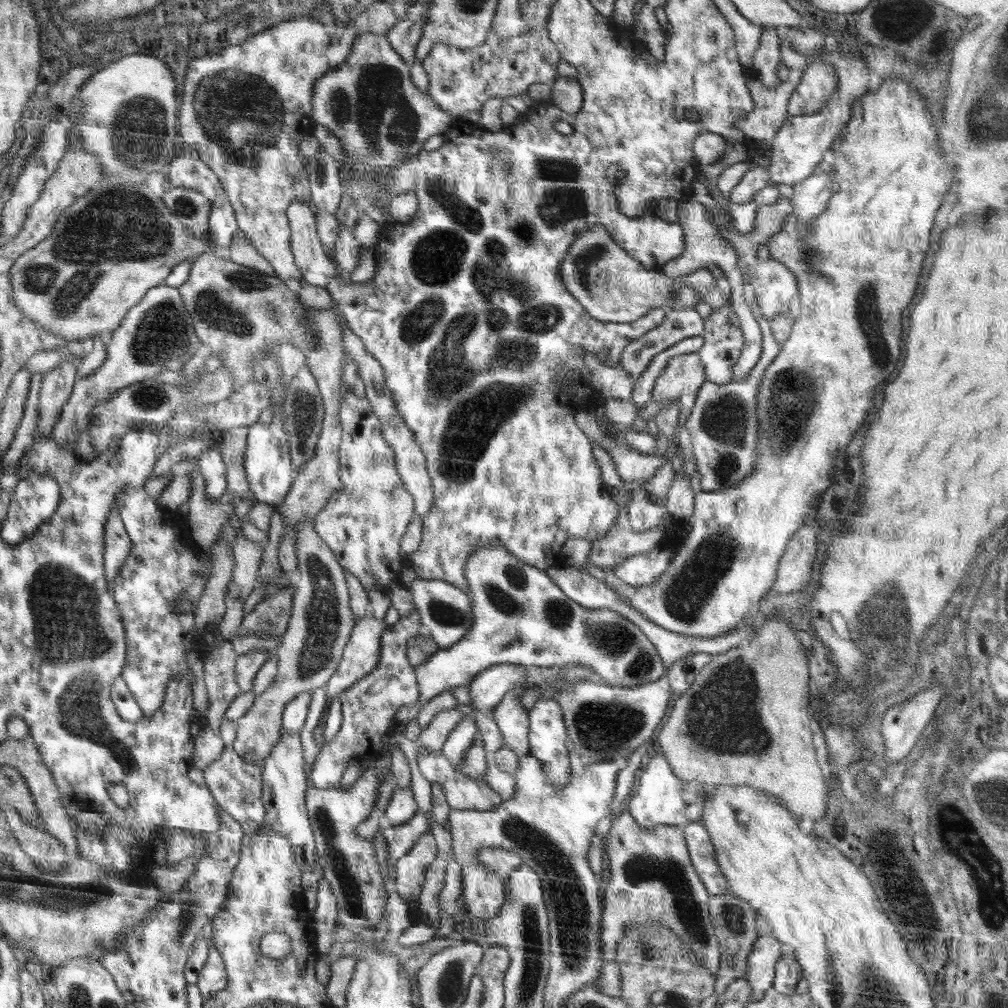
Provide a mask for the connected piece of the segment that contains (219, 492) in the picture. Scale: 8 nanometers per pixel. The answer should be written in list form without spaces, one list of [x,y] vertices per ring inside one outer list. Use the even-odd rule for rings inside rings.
[[[206,448],[201,457],[201,469],[206,484],[208,499],[220,499],[227,490],[226,466],[218,450]]]

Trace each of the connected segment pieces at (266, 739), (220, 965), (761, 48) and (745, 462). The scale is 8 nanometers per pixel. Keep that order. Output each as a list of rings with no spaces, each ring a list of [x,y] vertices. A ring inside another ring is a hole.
[[[306,518],[299,524],[295,538],[296,591],[287,629],[274,654],[277,657],[277,675],[274,682],[255,698],[248,712],[236,720],[236,738],[231,744],[238,759],[261,768],[280,738],[284,708],[297,694],[315,691],[330,680],[357,623],[350,610],[345,572],[328,545],[314,530],[312,519]]]
[[[213,946],[209,949],[206,964],[200,970],[198,981],[195,985],[199,988],[205,999],[219,993],[227,985],[224,961],[219,950]]]
[[[766,27],[762,31],[760,44],[754,51],[751,67],[758,72],[758,81],[766,88],[774,88],[780,83],[777,75],[781,58],[781,33],[779,28]]]
[[[752,307],[755,320],[758,322],[763,340],[763,349],[760,360],[756,366],[748,373],[748,382],[730,381],[726,384],[716,384],[705,380],[699,388],[692,413],[686,421],[686,430],[692,440],[693,455],[696,459],[697,472],[700,474],[701,490],[711,492],[714,490],[725,490],[734,487],[742,482],[753,471],[754,461],[756,461],[756,431],[758,431],[757,417],[757,394],[764,371],[780,352],[781,343],[777,343],[772,336],[769,321],[760,314],[759,307]]]

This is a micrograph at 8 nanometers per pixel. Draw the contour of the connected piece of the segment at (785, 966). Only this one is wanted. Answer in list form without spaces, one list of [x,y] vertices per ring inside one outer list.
[[[782,955],[775,964],[773,989],[780,994],[808,993],[808,984],[804,979],[803,970],[797,958]]]

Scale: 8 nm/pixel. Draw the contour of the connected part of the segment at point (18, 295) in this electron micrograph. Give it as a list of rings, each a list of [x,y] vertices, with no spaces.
[[[152,172],[140,185],[101,183],[80,197],[70,208],[63,210],[48,239],[34,249],[27,250],[10,270],[15,299],[37,325],[53,332],[57,337],[70,341],[84,341],[102,332],[118,329],[132,308],[160,284],[171,270],[187,258],[214,252],[215,244],[203,238],[196,239],[188,227],[170,212],[163,201],[167,188],[161,172]]]

